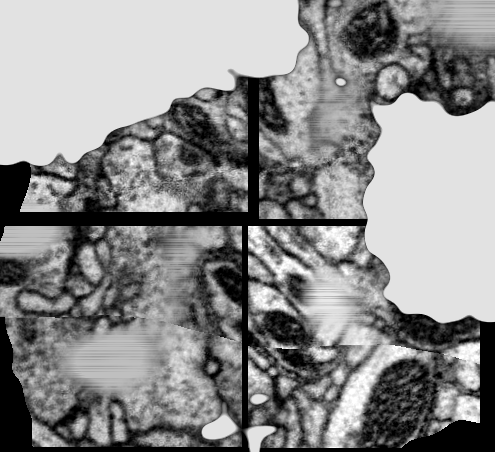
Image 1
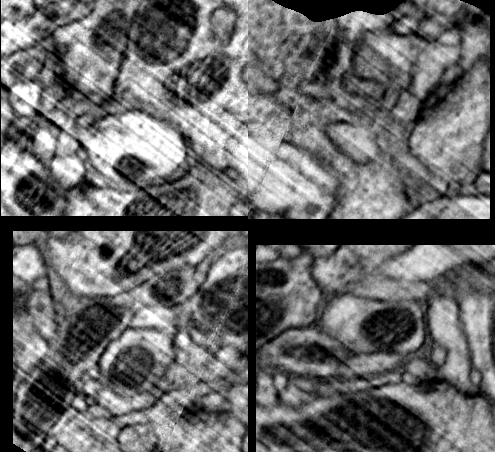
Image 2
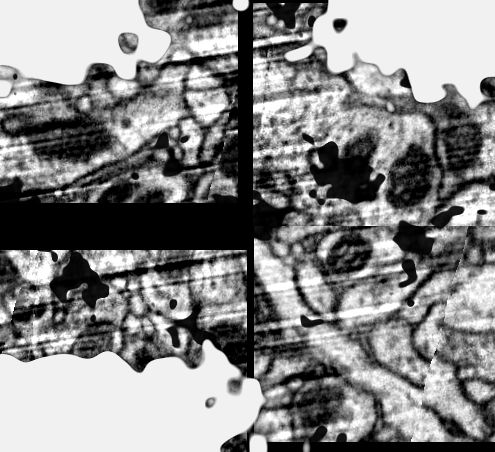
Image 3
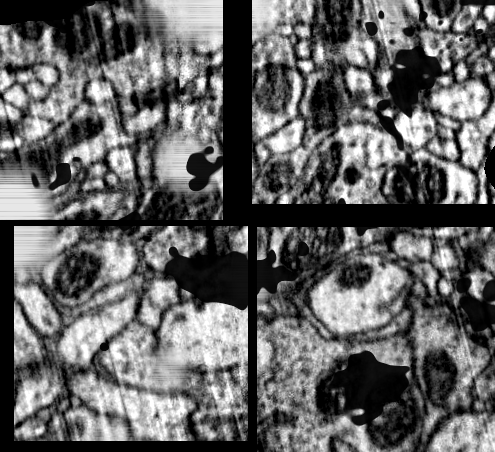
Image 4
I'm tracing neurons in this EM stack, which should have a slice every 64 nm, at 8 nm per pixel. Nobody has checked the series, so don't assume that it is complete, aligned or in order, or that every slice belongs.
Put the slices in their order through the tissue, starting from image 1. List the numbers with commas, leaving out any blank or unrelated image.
1, 3, 4, 2

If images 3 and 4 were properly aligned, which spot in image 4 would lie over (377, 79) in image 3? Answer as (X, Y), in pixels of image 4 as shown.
(341, 318)

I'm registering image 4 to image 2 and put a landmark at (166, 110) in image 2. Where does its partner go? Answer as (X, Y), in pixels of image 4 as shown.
(353, 343)

